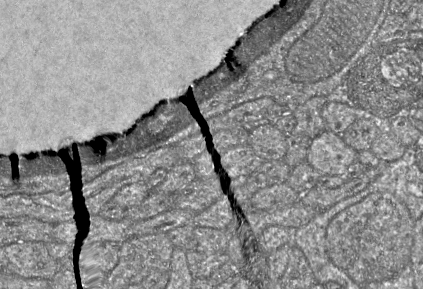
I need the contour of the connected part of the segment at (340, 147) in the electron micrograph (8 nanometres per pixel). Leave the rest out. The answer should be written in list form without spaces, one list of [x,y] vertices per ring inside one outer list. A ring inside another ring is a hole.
[[[325,129],[311,140],[306,162],[321,175],[343,177],[357,159],[358,152],[345,143],[341,134]]]

